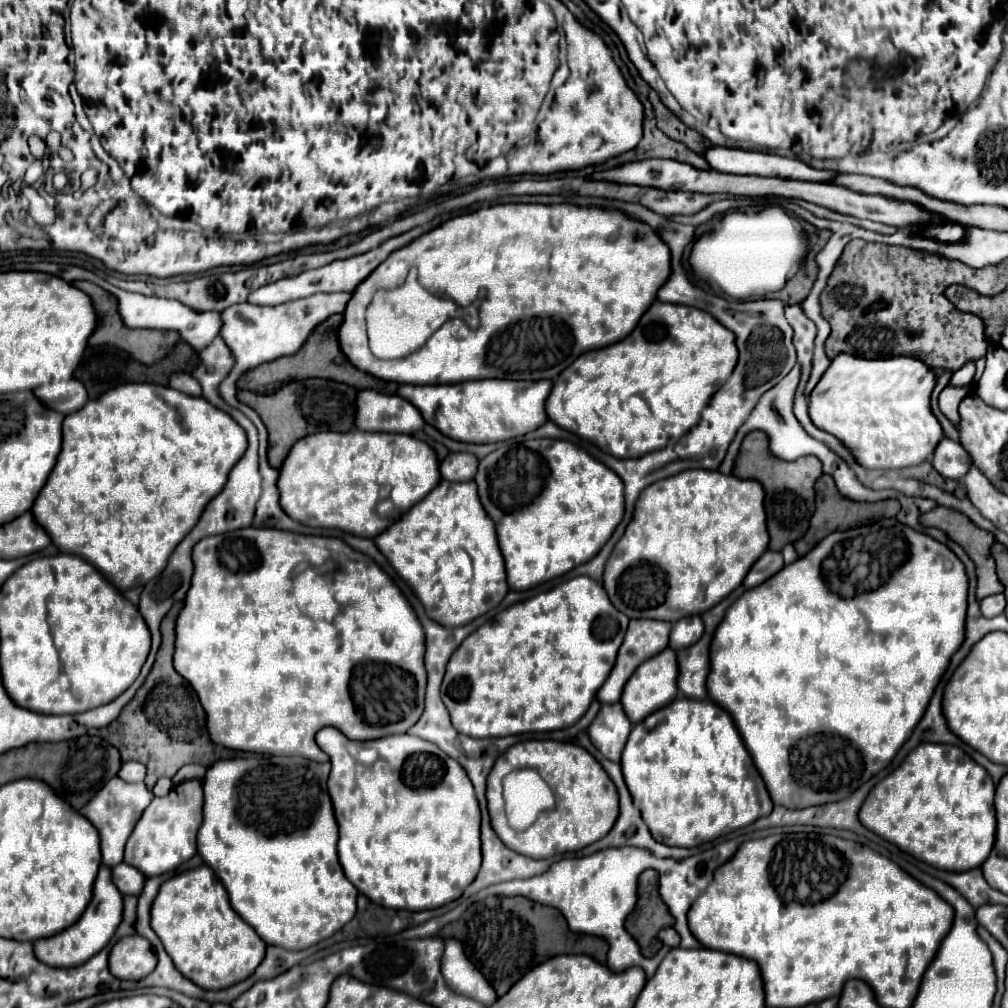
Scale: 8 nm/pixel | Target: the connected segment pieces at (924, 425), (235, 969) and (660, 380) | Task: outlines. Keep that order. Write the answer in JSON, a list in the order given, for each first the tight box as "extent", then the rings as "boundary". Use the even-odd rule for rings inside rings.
[{"extent":[810,354,944,470],"boundary":[[[838,354],[810,394],[812,422],[838,436],[864,468],[890,470],[922,464],[944,438],[930,408],[934,372],[914,356],[864,360]]]},{"extent":[152,866,266,990],"boundary":[[[198,866],[192,870],[180,872],[160,886],[160,892],[152,904],[152,930],[162,940],[174,966],[182,974],[186,974],[186,978],[190,978],[194,984],[206,990],[222,990],[246,980],[266,954],[266,942],[262,942],[256,930],[232,910],[226,888],[222,886],[222,882],[218,882],[210,866]]]},{"extent":[546,302,738,458],"boundary":[[[654,302],[630,336],[582,354],[560,374],[546,400],[546,412],[560,428],[598,444],[604,452],[616,458],[636,458],[674,444],[682,434],[690,432],[700,422],[700,412],[708,406],[714,392],[730,378],[736,362],[738,348],[734,346],[734,334],[716,322],[716,318],[690,306]]]}]

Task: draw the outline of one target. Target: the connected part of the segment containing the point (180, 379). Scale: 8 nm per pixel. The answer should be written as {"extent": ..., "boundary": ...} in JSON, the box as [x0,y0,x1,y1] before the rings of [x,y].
{"extent":[170,372,202,396],"boundary":[[[186,372],[172,374],[170,386],[174,390],[180,390],[180,392],[190,394],[190,396],[200,396],[202,394],[202,386],[198,386],[198,382],[194,382],[194,376],[192,374],[186,374]]]}

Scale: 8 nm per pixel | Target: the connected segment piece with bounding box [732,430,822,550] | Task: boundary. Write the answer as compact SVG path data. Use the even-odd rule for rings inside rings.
M758 430L750 432L744 438L732 474L738 478L752 478L762 482L766 490L764 506L768 514L770 550L782 550L788 542L796 542L806 534L810 518L814 514L814 482L822 474L822 462L816 456L802 456L794 462L780 460L768 450L768 436Z

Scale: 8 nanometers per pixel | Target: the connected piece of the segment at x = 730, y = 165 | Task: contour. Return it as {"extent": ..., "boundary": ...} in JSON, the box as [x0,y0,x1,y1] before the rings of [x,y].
{"extent":[704,146,838,182],"boundary":[[[714,146],[704,154],[704,158],[716,172],[730,172],[730,174],[756,174],[756,176],[776,176],[814,182],[830,182],[832,178],[838,176],[832,170],[816,170],[794,158],[740,148]]]}

